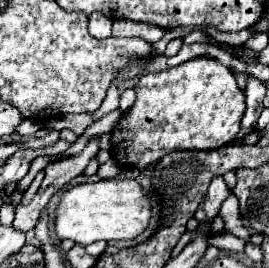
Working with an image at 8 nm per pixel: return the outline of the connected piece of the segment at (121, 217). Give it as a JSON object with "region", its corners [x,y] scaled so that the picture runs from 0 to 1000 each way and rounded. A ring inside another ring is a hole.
{"region":[[[435,657],[420,672],[286,687],[242,709],[204,784],[204,873],[219,896],[271,896],[294,918],[323,918],[361,896],[472,896],[539,858],[554,806],[554,746],[532,701],[502,672]]]}

